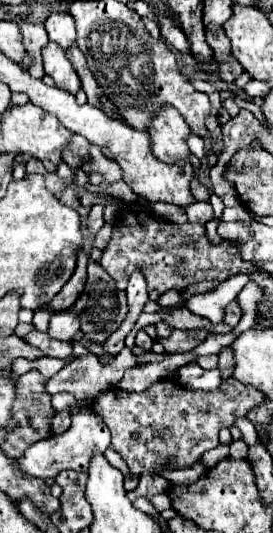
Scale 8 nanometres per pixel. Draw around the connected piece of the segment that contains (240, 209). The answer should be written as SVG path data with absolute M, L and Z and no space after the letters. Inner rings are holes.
M237 204L237 206L233 206L233 208L225 208L225 212L223 212L223 216L221 216L221 222L227 222L227 220L231 220L231 218L235 218L235 220L239 220L239 222L247 222L247 224L255 222L255 218L249 214L249 210L247 210L243 204Z

